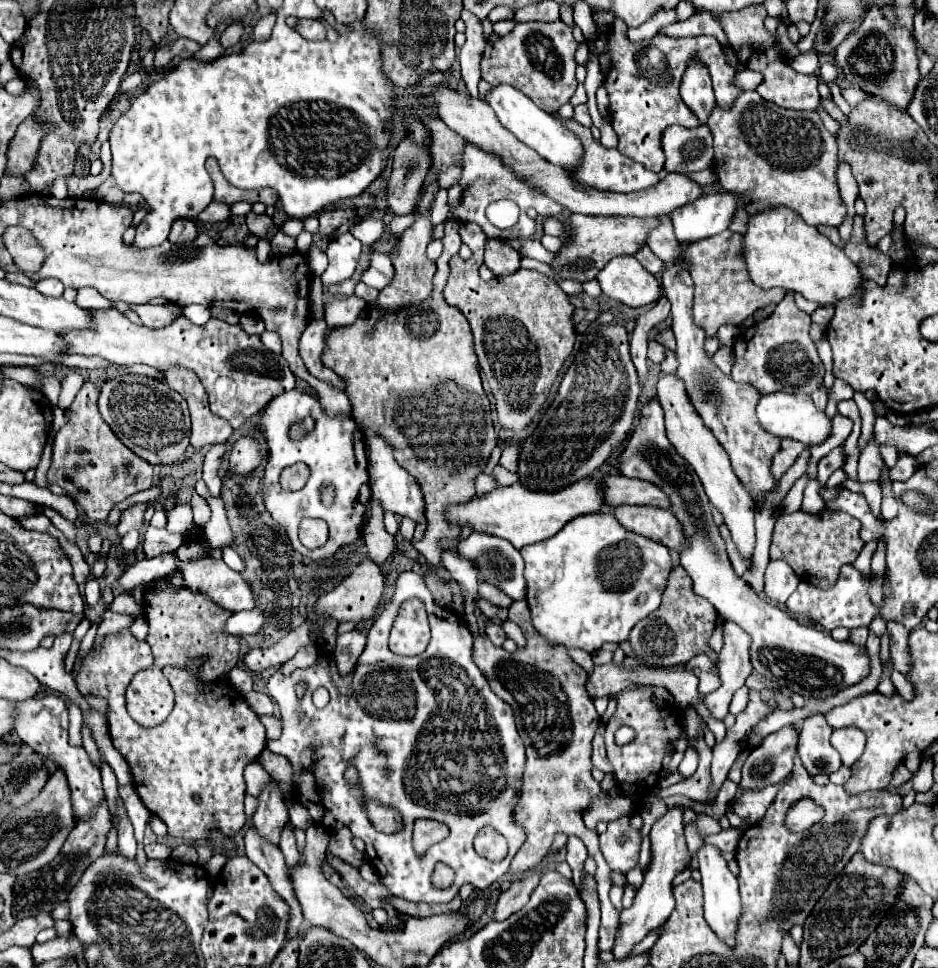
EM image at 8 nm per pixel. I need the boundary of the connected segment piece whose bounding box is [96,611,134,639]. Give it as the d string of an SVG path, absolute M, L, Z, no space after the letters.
M106 611L104 613L104 621L100 623L98 627L98 633L96 633L96 639L102 639L106 633L118 633L126 627L130 627L134 621L134 617L128 617L128 615L118 615L118 613L112 613L112 611Z

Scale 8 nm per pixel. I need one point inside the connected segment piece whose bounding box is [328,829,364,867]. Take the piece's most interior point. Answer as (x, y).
(341, 845)

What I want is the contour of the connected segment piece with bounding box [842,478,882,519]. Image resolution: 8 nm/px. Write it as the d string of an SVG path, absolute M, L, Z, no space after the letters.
M846 479L842 484L842 487L852 492L862 492L874 517L878 519L880 517L880 501L882 501L882 481L869 481L869 482L856 482L851 479Z

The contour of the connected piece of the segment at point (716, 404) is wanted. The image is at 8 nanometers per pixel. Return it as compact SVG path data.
M668 265L662 273L662 285L664 295L668 297L672 305L672 331L676 337L676 359L678 359L678 371L676 377L684 381L686 393L702 417L704 425L714 433L718 443L726 449L732 461L732 469L750 493L750 497L756 501L762 493L768 493L774 489L774 475L770 473L772 457L780 449L780 441L776 435L762 429L756 417L756 405L760 399L758 389L754 389L748 383L736 383L730 377L726 377L714 361L708 357L704 349L706 333L694 323L692 317L692 305L694 305L694 281L690 273L682 271L676 265Z

